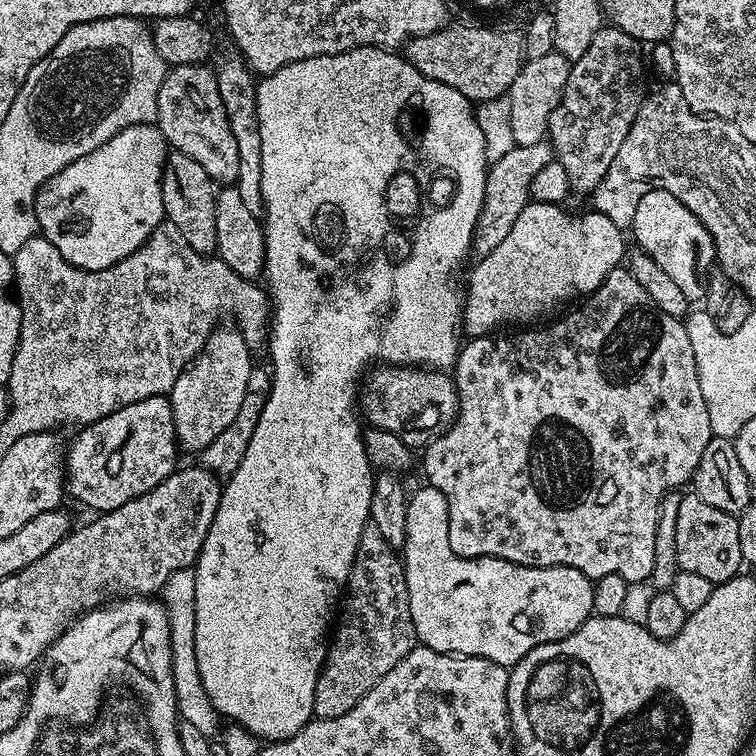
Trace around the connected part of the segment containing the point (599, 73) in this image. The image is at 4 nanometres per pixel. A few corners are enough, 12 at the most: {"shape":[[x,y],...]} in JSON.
{"shape":[[605,26],[571,63],[548,140],[601,184],[646,95],[639,41]]}

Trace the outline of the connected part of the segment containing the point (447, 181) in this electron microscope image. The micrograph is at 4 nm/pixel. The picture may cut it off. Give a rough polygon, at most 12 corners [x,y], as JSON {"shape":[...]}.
{"shape":[[387,48],[256,85],[271,388],[194,654],[313,719],[366,369],[448,370],[490,162]]}

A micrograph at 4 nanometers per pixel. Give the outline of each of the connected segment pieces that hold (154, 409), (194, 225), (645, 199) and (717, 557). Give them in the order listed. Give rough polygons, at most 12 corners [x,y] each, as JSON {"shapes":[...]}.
{"shapes":[[[168,396],[79,431],[66,492],[126,506],[178,467]],[[186,154],[164,161],[162,206],[193,250],[215,253],[217,185]],[[661,188],[630,236],[689,302],[717,263],[703,219]],[[681,495],[681,572],[732,580],[744,564],[737,517]]]}

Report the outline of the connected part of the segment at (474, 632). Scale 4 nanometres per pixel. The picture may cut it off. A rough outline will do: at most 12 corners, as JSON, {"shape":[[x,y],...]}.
{"shape":[[408,497],[423,647],[511,666],[593,615],[593,581],[450,550],[448,505]]}

